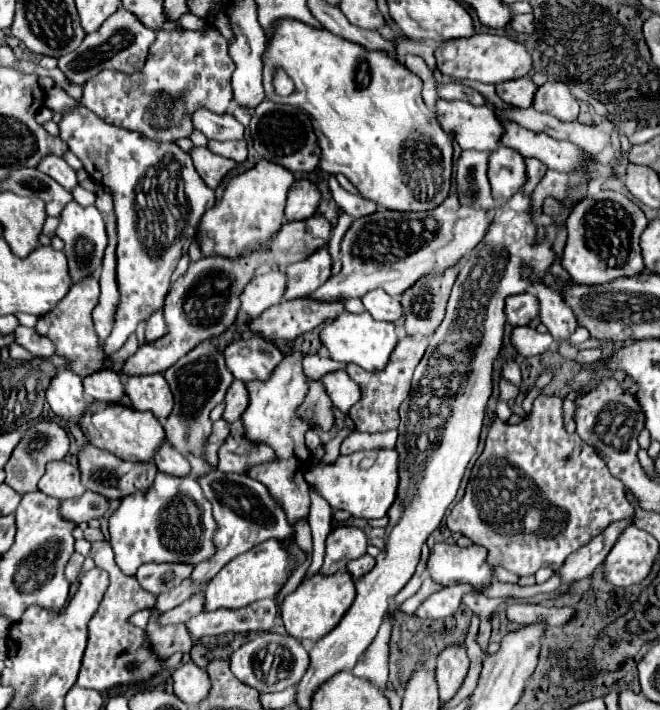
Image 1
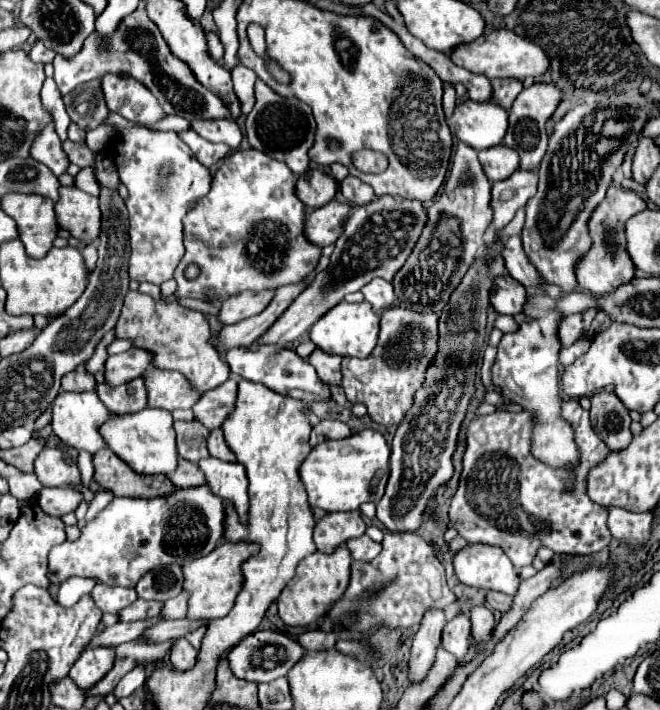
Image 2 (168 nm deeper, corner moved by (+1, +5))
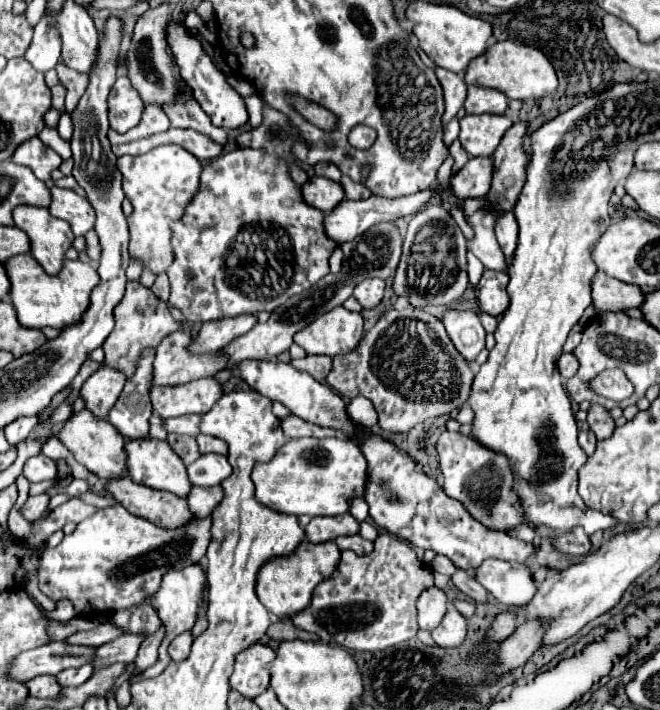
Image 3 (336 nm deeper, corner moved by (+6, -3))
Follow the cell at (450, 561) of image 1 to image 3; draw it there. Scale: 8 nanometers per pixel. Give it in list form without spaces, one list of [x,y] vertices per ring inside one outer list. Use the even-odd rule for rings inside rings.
[[[488,559],[478,567],[474,577],[506,607],[528,605],[536,593],[532,571],[524,563]]]

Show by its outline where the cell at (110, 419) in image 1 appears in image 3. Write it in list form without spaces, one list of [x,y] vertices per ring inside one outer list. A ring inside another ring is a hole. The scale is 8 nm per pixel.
[[[152,437],[126,441],[126,453],[128,453],[128,475],[134,483],[146,485],[146,487],[158,489],[158,491],[170,491],[180,497],[190,495],[192,483],[188,479],[186,465],[182,463],[182,459],[172,451],[172,447],[166,441],[152,439]]]

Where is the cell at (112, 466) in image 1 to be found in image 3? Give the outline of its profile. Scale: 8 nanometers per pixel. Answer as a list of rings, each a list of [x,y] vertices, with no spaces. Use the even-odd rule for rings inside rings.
[[[128,475],[114,479],[114,483],[106,483],[106,491],[132,515],[148,519],[158,527],[178,529],[194,521],[186,499],[166,491],[148,491],[148,487],[138,487],[138,483]]]

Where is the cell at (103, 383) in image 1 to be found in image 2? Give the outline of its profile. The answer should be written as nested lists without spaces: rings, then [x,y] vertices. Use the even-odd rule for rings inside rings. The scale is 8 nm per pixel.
[[[141,377],[117,387],[101,383],[97,385],[97,395],[103,401],[103,405],[109,409],[109,413],[117,413],[117,415],[135,413],[147,405],[147,395]]]

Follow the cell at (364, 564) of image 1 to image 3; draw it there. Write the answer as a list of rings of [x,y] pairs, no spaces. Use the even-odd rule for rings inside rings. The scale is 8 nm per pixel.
[[[358,533],[356,535],[342,535],[342,537],[336,537],[336,545],[344,551],[344,549],[350,549],[354,551],[356,555],[368,555],[372,551],[372,541],[366,541],[362,539]]]

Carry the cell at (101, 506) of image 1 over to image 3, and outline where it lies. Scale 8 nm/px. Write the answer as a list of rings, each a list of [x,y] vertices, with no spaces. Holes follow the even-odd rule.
[[[34,495],[34,497],[28,497],[28,501],[22,505],[20,513],[24,515],[26,521],[36,521],[44,515],[48,507],[48,495]]]

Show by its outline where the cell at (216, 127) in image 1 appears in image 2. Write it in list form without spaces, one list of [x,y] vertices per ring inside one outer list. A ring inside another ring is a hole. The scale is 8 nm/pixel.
[[[137,9],[131,15],[127,15],[125,19],[121,19],[119,27],[107,37],[99,35],[97,31],[91,33],[85,39],[83,49],[77,55],[69,59],[63,55],[55,55],[53,65],[55,65],[53,79],[61,95],[69,93],[79,83],[97,79],[105,73],[127,73],[139,79],[141,83],[145,83],[153,91],[153,95],[159,99],[163,111],[167,111],[169,115],[179,115],[189,121],[193,119],[233,119],[229,107],[215,93],[203,87],[197,81],[197,77],[193,75],[193,71],[171,53],[169,45],[159,35],[159,29],[155,27],[155,23],[151,23],[151,19],[147,17],[143,9]]]

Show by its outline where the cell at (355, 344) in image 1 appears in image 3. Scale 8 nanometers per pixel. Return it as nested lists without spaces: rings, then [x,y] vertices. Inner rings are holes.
[[[334,307],[298,331],[298,335],[294,335],[294,341],[310,355],[334,357],[354,351],[364,335],[362,323],[364,319],[360,313],[348,311],[344,307]]]

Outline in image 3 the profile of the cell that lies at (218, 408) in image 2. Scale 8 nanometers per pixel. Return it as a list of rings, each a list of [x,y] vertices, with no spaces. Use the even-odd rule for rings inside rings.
[[[182,415],[182,417],[172,417],[172,419],[162,419],[164,429],[168,433],[178,433],[178,435],[198,435],[198,423],[200,415]]]

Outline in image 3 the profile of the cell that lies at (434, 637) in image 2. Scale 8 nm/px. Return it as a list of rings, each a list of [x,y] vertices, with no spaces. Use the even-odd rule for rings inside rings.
[[[430,587],[418,597],[418,625],[420,629],[432,631],[448,611],[448,597],[442,589]]]

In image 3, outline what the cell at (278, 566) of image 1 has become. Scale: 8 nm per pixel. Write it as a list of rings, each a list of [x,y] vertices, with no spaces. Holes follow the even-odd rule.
[[[188,565],[184,569],[178,569],[178,571],[168,571],[164,577],[162,577],[162,585],[160,589],[154,593],[154,599],[152,599],[152,607],[156,609],[166,633],[164,633],[164,639],[160,643],[160,657],[158,657],[158,663],[156,667],[160,667],[160,671],[148,671],[148,675],[160,675],[168,663],[172,661],[170,655],[168,655],[168,645],[172,643],[172,639],[176,635],[180,635],[182,631],[186,631],[186,627],[192,627],[194,621],[196,621],[196,615],[198,615],[198,607],[200,607],[200,599],[202,599],[202,587],[204,587],[204,569],[202,565]]]

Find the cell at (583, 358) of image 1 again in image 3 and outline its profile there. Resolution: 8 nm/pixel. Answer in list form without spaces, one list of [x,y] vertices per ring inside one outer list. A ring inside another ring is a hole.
[[[564,353],[560,359],[558,359],[558,371],[560,371],[560,375],[564,377],[564,379],[570,379],[572,375],[576,375],[576,371],[578,371],[578,361],[574,359],[574,355],[572,353]]]

